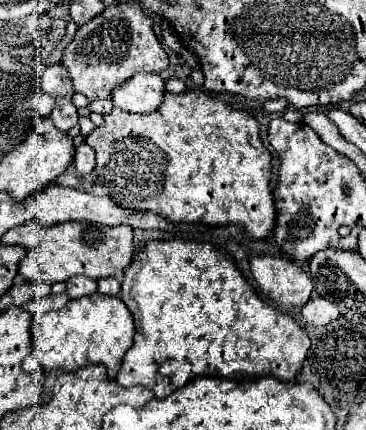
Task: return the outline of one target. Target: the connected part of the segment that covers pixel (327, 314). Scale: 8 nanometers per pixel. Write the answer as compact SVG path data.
M317 298L317 300L309 300L303 308L301 308L301 316L305 318L307 324L313 326L327 326L331 322L335 322L339 318L339 312L335 308L335 304L331 304L325 298Z

